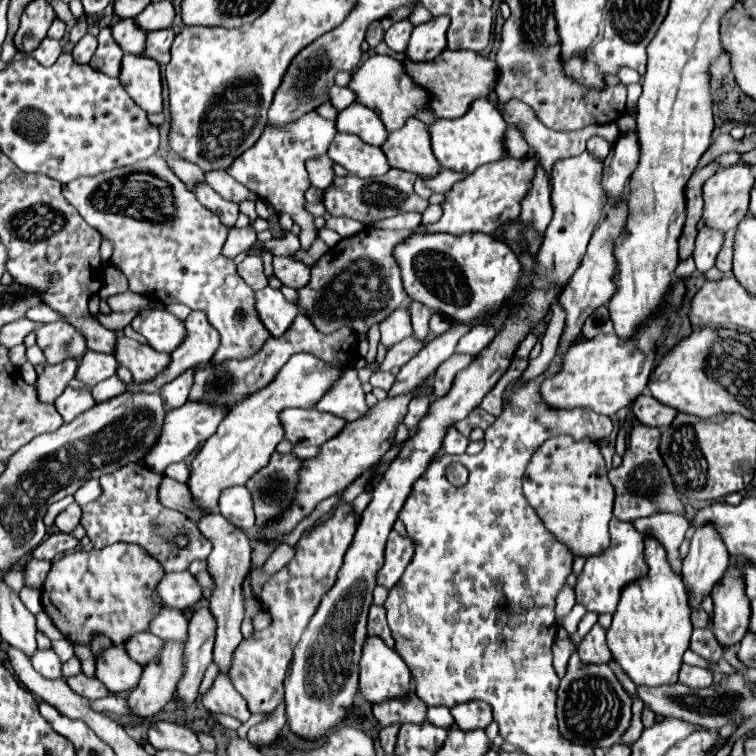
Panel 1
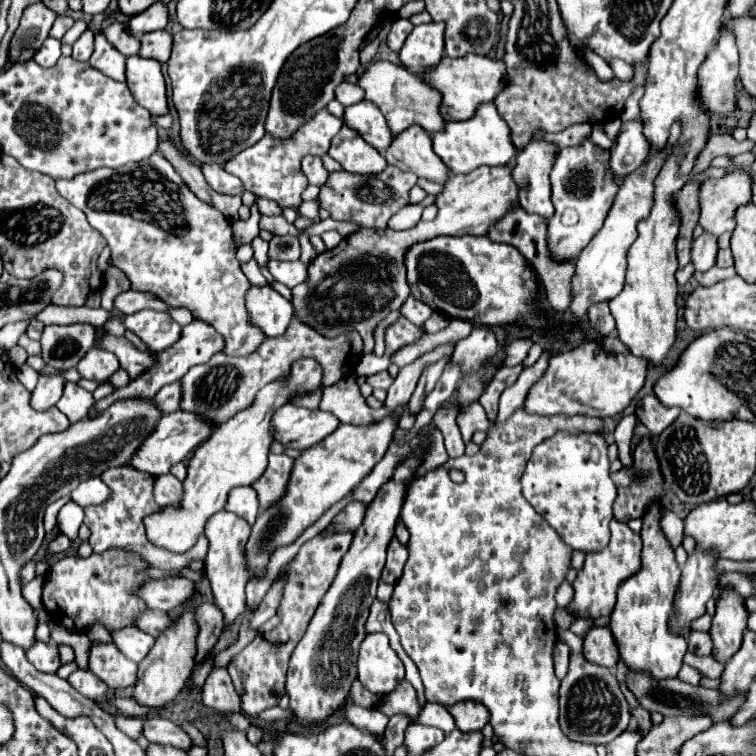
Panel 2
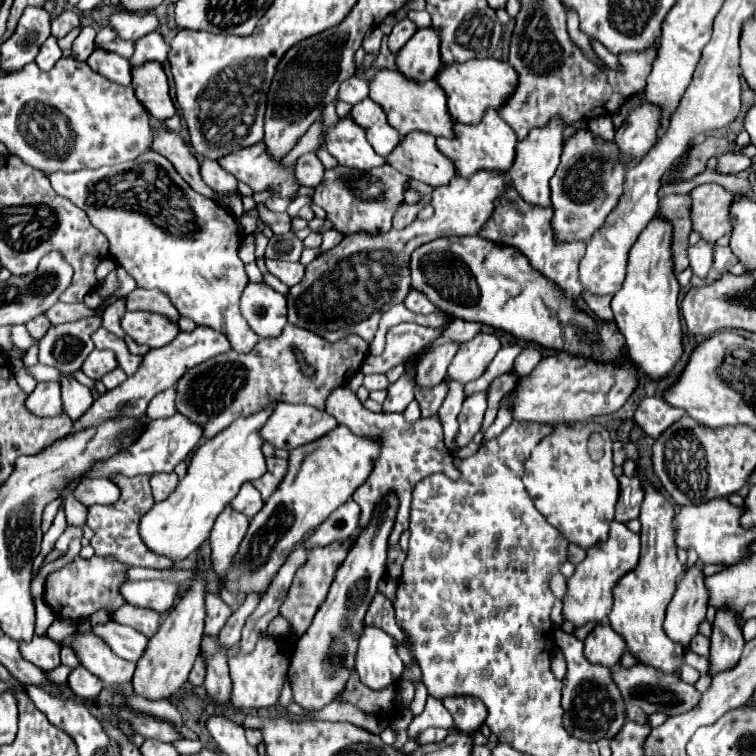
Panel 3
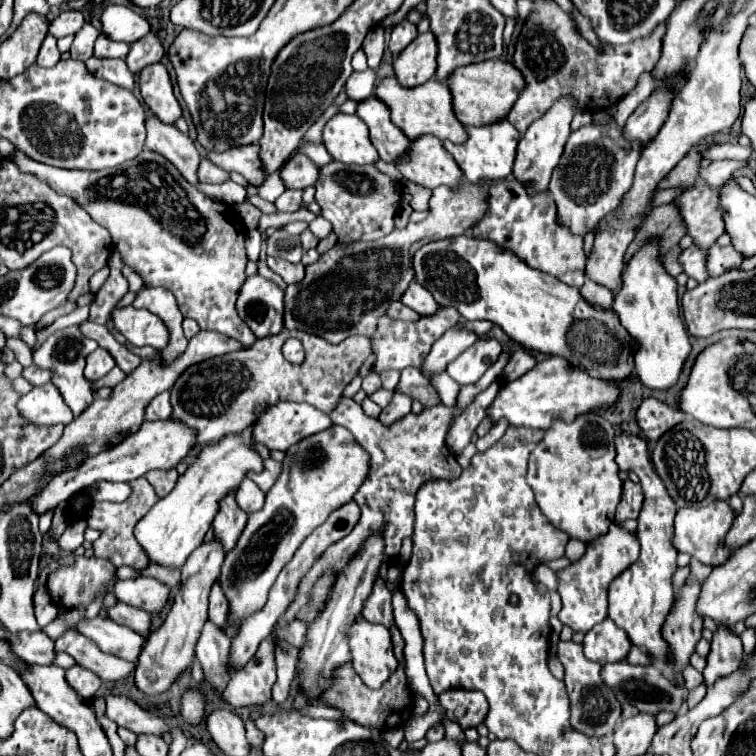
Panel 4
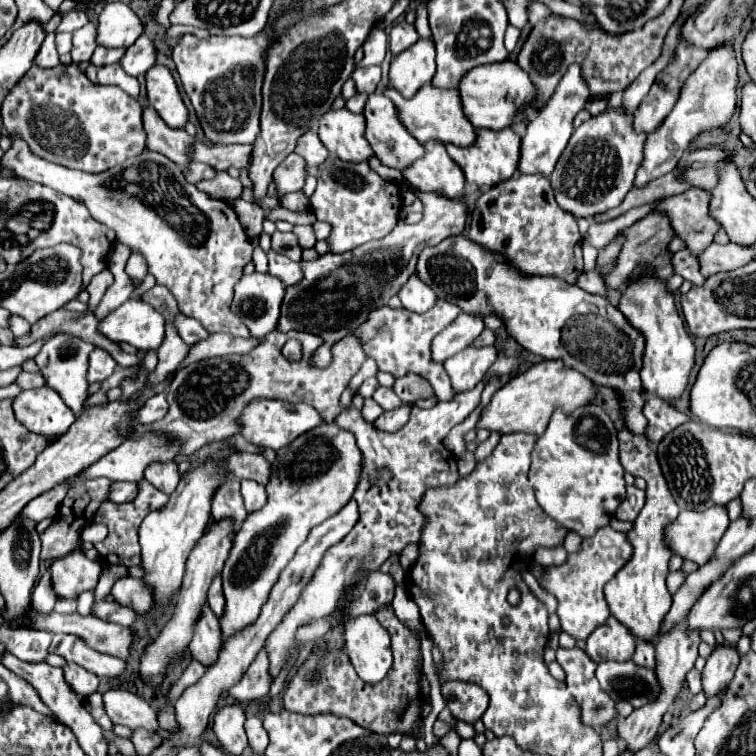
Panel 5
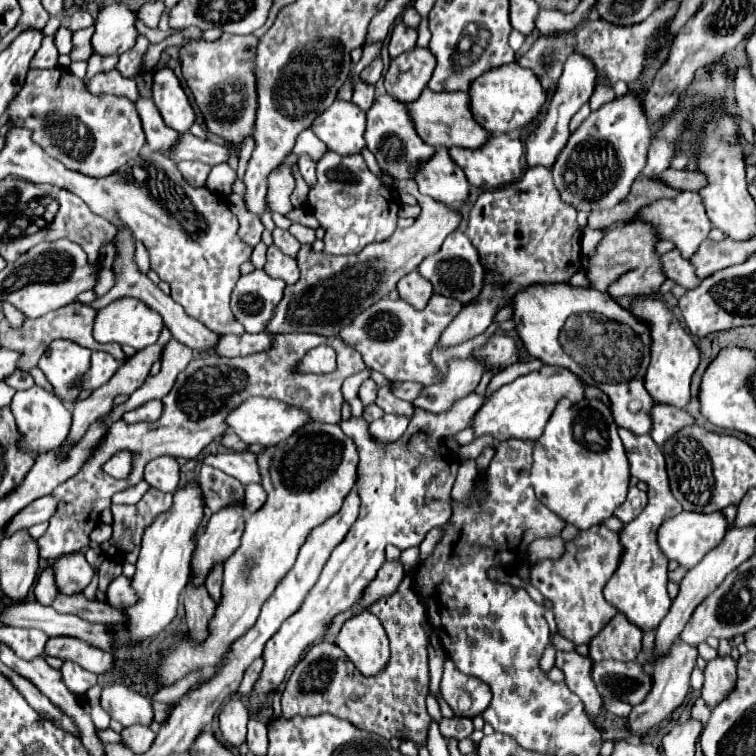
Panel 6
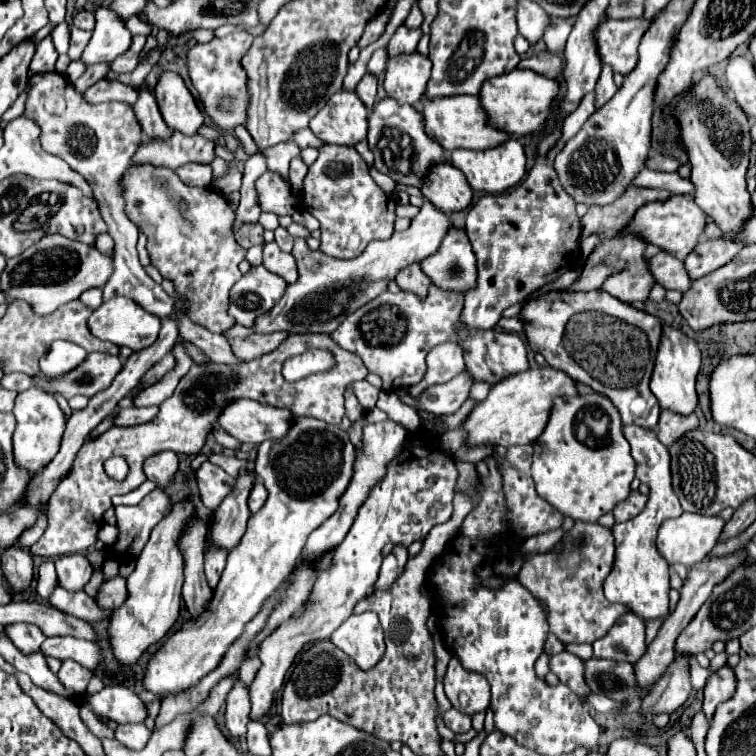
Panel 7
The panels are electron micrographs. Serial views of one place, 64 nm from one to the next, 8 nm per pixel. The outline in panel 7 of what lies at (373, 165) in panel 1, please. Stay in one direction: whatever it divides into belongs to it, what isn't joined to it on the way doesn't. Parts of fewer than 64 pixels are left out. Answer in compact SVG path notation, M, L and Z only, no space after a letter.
M340 90L310 120L310 130L326 144L354 146L366 138L368 110L356 90Z

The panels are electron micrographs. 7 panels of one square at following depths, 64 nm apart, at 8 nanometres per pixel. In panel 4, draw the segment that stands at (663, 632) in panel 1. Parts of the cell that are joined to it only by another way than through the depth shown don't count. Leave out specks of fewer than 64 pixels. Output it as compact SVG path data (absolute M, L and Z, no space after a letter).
M620 434L616 436L616 464L624 472L634 472L640 478L644 490L644 506L638 516L636 538L640 544L638 560L626 568L618 578L612 580L608 586L608 602L610 610L608 616L628 632L632 644L650 652L652 658L668 660L668 644L662 640L662 624L674 604L674 588L672 588L672 574L676 570L676 548L672 546L672 532L674 532L674 516L676 516L676 502L668 496L664 482L654 470L650 460L650 452L646 440L634 434Z

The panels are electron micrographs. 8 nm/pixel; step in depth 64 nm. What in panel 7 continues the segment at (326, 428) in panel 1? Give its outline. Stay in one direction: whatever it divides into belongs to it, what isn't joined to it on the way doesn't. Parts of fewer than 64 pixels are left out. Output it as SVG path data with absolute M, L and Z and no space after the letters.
M232 400L220 414L218 424L240 442L260 444L264 440L282 438L292 426L292 412L256 400Z

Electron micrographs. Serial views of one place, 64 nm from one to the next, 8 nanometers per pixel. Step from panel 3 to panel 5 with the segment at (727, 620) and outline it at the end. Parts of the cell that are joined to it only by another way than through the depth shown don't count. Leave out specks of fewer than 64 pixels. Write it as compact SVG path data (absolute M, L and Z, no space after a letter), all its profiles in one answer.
M716 646L714 654L706 660L706 666L702 670L702 686L706 698L718 696L722 690L728 688L732 682L732 676L738 668L740 656L730 646Z

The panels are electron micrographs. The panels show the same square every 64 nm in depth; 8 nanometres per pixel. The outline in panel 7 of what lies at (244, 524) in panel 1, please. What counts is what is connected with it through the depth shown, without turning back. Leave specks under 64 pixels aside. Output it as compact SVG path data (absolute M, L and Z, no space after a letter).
M260 480L254 486L256 488L252 488L252 494L250 494L250 500L248 500L248 506L250 506L252 514L256 514L264 506L264 500L268 498L268 492L266 492L264 484L260 484Z

